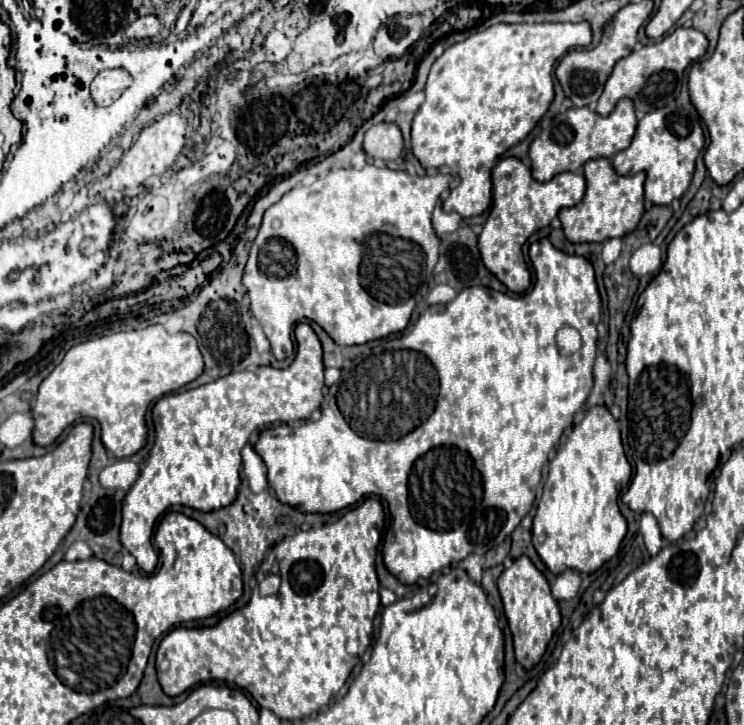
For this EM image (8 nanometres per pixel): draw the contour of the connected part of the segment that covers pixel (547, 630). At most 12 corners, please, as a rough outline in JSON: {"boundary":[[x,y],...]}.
{"boundary":[[527,556],[501,574],[515,658],[531,670],[561,624]]}

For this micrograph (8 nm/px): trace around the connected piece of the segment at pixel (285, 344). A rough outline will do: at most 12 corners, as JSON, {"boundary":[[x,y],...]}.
{"boundary":[[367,164],[263,216],[243,286],[273,356],[407,328],[449,174]]}

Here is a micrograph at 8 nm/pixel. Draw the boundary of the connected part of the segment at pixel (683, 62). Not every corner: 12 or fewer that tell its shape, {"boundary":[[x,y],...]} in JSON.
{"boundary":[[695,28],[615,64],[597,112],[609,116],[621,98],[639,118],[673,104],[687,66],[707,52]]}

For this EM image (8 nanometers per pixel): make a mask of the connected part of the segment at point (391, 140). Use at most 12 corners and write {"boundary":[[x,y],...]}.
{"boundary":[[381,122],[365,134],[371,158],[397,160],[403,152],[399,126]]}

